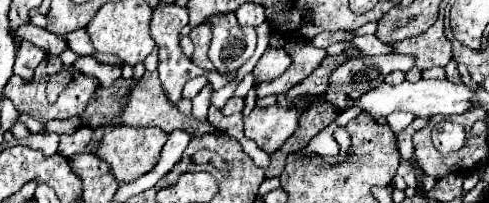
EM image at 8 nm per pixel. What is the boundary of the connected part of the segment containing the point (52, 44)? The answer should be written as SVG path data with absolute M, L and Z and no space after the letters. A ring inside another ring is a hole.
M25 24L25 26L19 26L19 30L17 30L17 36L23 40L29 40L29 42L33 42L33 44L37 44L37 46L41 46L41 48L45 48L47 52L53 52L53 54L61 54L61 50L65 48L65 38L61 38L61 36L57 36L57 34L53 34L53 32L49 32L49 30L45 30L45 28L37 28L37 26L33 26L33 24Z

